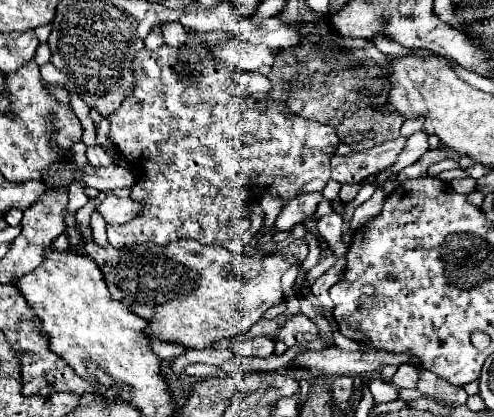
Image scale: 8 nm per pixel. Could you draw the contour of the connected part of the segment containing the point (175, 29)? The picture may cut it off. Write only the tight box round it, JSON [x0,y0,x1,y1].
[161,22,195,46]

